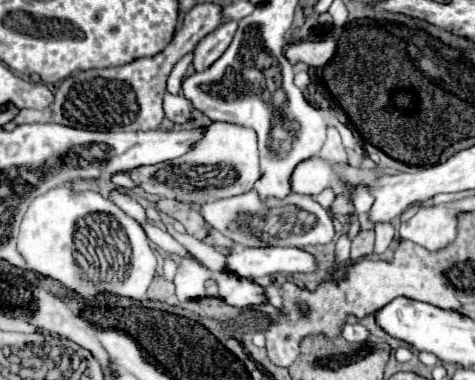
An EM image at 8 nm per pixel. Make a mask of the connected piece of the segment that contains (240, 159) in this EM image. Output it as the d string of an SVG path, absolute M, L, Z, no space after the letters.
M214 122L206 128L206 134L196 144L196 148L180 158L180 164L164 162L156 166L142 166L132 170L130 176L148 194L174 198L186 204L206 204L250 192L254 188L254 182L260 178L256 132L238 124Z

